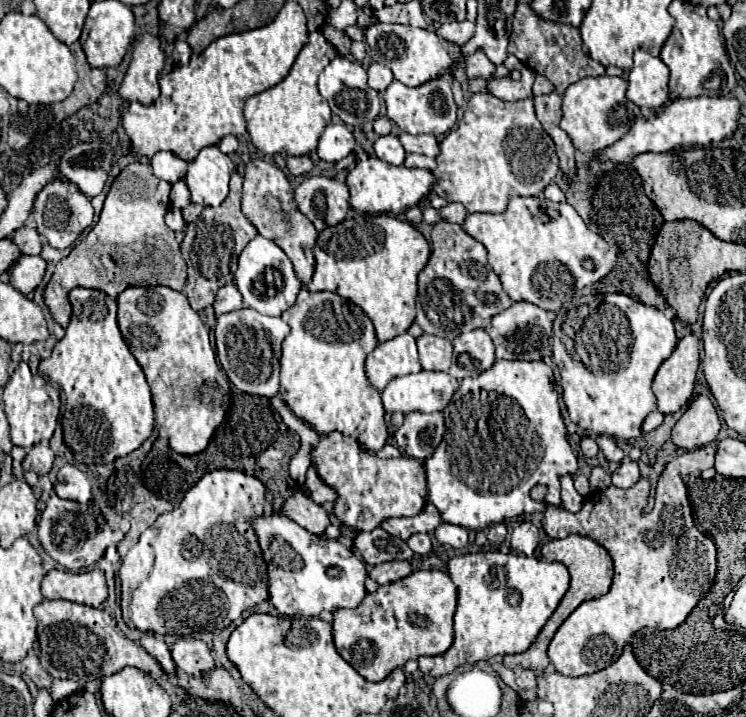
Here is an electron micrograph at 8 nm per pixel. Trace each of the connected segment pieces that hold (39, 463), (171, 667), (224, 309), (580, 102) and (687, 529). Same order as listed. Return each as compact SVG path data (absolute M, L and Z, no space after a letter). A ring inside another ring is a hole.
M37 443L29 453L27 457L23 459L23 467L29 471L35 471L39 475L47 475L53 467L53 461L55 461L55 453L51 451L51 447L47 443Z
M147 633L147 635L143 635L143 637L139 639L139 643L141 643L141 647L143 647L149 655L153 655L153 657L159 661L159 665L163 667L165 673L169 673L169 675L175 675L175 673L177 673L177 667L175 667L173 659L171 659L171 653L169 653L169 647L167 647L165 641L161 641L161 639L157 639L155 635Z
M229 283L217 291L213 307L215 307L215 315L231 313L231 311L237 311L243 307L243 297L241 297L239 289L233 283Z
M585 77L577 83L573 83L565 93L563 93L563 121L561 129L571 137L573 145L587 153L593 155L595 151L601 151L615 141L619 141L631 127L631 123L639 115L639 107L627 99L627 81L621 77Z
M665 467L657 479L655 507L649 513L643 513L651 491L651 483L649 479L645 481L645 477L629 489L611 485L607 491L593 491L585 497L579 513L557 505L543 509L543 529L549 537L557 539L569 533L591 537L609 551L615 565L609 593L599 599L583 601L557 629L549 645L549 659L559 673L581 677L609 667L619 659L623 647L630 644L633 633L645 627L679 627L703 593L711 589L717 571L717 549L715 543L695 527L682 479L684 475L700 476L702 472ZM605 639L607 643L615 643L615 649L613 645L599 645L605 643Z

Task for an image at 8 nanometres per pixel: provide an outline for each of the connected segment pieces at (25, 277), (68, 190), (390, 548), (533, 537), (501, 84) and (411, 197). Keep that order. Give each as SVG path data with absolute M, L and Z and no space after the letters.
M21 255L13 269L9 271L11 275L11 285L21 291L23 295L29 295L41 281L45 275L45 267L47 263L41 257L33 257L33 255Z
M55 179L37 193L33 205L33 219L37 223L39 235L51 247L65 249L73 245L73 241L83 233L85 227L93 223L93 205L91 199L87 199L87 195L79 191L79 187L75 187L73 183L63 183L63 179Z
M381 527L373 529L371 533L357 533L355 549L367 565L379 565L387 561L409 561L413 557L413 551L405 541L389 535Z
M529 521L517 524L513 533L511 533L511 549L533 555L539 545L539 529Z
M526 65L521 69L521 79L513 81L511 77L503 79L489 79L487 91L491 95L497 95L503 101L519 101L531 97L531 83L534 82L535 72Z
M377 157L357 161L357 165L347 175L347 187L351 193L351 207L361 213L403 215L409 207L415 207L423 197L429 197L435 185L435 175L427 169L407 169L385 163Z

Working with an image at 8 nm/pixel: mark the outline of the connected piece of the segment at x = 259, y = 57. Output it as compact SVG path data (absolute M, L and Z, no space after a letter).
M285 3L277 13L277 17L265 27L215 39L197 59L194 55L191 57L186 69L185 65L175 67L171 73L165 73L159 77L161 95L155 103L143 105L139 101L133 101L129 105L127 113L123 115L123 127L131 139L131 147L147 159L151 159L157 151L171 151L183 161L193 161L203 147L217 145L225 135L241 137L246 133L243 110L247 97L257 95L277 85L281 79L285 79L291 65L295 63L295 57L307 43L309 43L307 19L299 3Z

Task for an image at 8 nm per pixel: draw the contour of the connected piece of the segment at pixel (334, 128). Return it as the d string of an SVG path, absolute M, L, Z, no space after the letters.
M341 123L341 125L327 125L325 131L319 137L317 145L317 157L327 163L337 163L343 157L347 157L355 147L353 133Z

